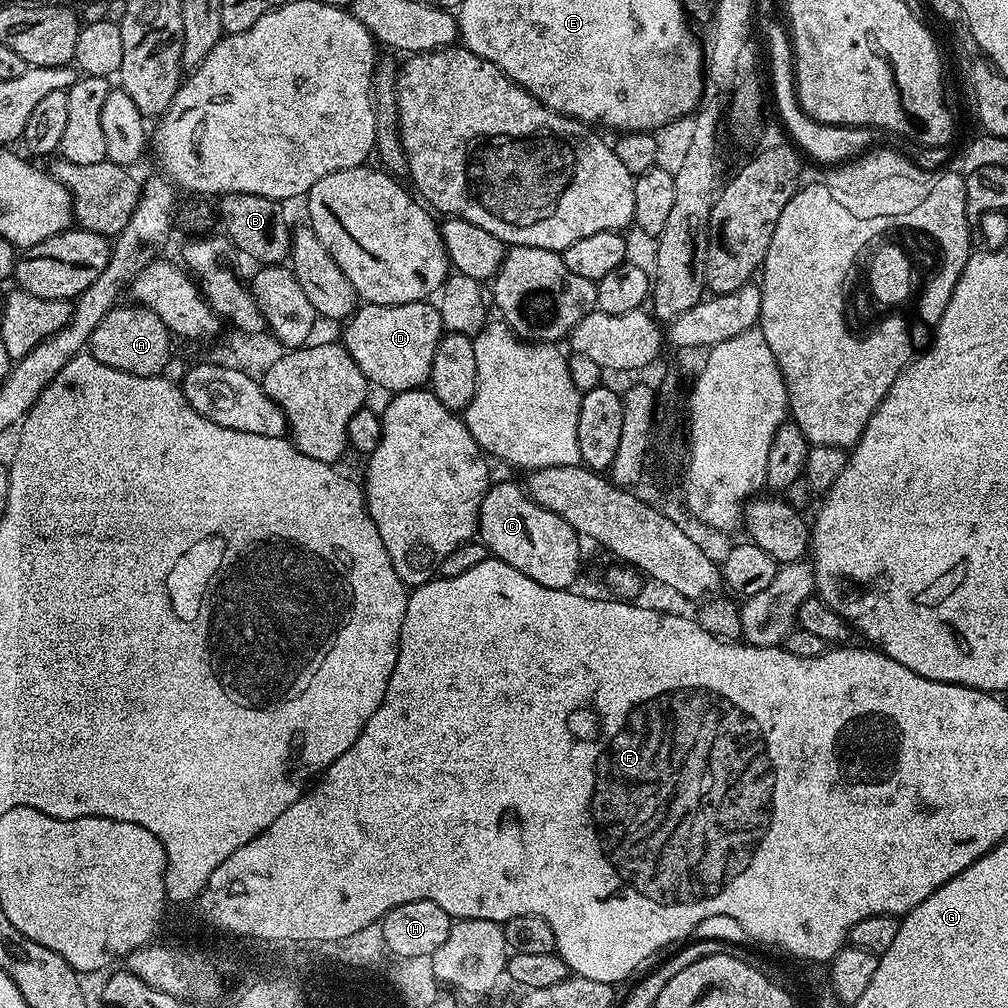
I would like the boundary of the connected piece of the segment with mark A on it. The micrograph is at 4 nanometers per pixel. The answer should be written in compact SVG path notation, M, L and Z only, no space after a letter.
M135 302L124 303L117 303L115 308L108 311L106 318L98 322L94 334L88 340L90 354L98 358L98 362L126 374L159 376L165 371L164 367L172 356L174 337L162 322L162 318L154 314L154 310Z

